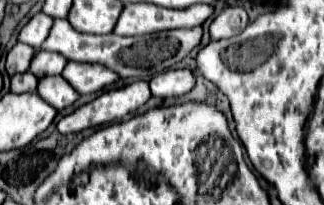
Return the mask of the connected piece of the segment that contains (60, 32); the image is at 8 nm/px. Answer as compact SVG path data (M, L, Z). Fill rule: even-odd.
M55 20L53 28L47 36L47 40L41 44L43 50L57 52L73 62L85 62L85 64L101 64L119 74L119 78L139 78L139 80L151 80L155 74L169 70L173 64L181 62L199 42L201 42L201 26L187 28L187 30L167 30L167 32L155 32L147 36L131 36L123 38L117 34L107 36L95 36L95 34L81 34L73 30L73 26L67 20Z

